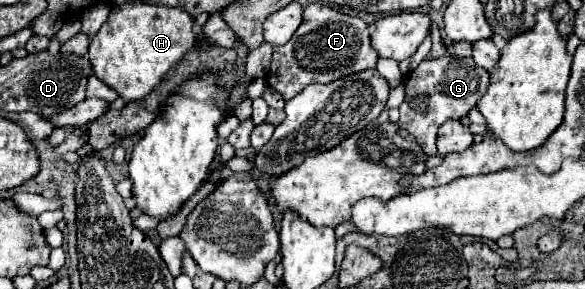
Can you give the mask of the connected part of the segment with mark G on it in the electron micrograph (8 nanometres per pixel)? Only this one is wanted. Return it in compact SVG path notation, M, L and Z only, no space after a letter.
M441 56L433 60L427 58L405 78L405 100L399 106L401 112L399 128L415 136L415 140L419 142L419 146L423 146L423 152L427 156L435 156L437 128L445 120L463 118L485 94L487 84L489 84L487 70L475 66L473 58L455 58L455 56Z

